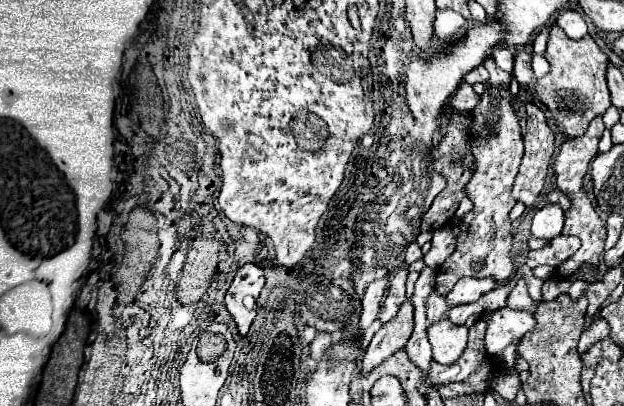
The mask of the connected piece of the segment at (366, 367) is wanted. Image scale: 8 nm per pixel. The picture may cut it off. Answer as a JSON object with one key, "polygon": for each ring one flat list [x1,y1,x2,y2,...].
{"polygon":[[405,301,399,307,397,315,391,321,387,321,369,343,367,355,363,357,363,375,367,375,375,365,383,363,395,351,403,349,403,345,411,337,411,329,413,329,413,305]]}

